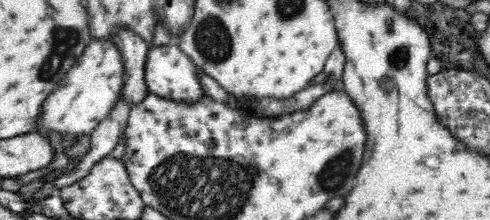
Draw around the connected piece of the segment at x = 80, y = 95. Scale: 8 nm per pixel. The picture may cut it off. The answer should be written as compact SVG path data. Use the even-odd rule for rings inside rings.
M93 38L85 47L83 54L75 61L75 64L69 69L69 72L62 78L58 88L55 88L42 104L40 119L36 124L36 132L48 136L51 130L58 132L63 136L89 136L97 124L113 110L116 102L123 92L124 66L121 53L113 44L112 40L97 40Z

